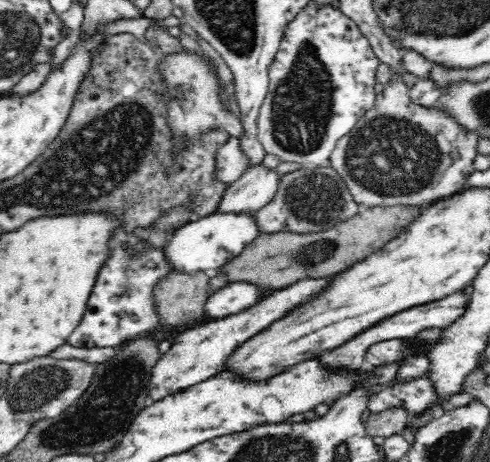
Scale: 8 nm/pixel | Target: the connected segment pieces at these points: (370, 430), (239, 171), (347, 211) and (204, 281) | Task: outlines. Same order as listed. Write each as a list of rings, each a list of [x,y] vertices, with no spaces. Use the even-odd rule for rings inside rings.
[[[392,407],[378,414],[368,414],[364,417],[367,433],[373,436],[392,436],[403,432],[404,425],[411,417],[406,407]]]
[[[228,137],[218,145],[213,172],[215,180],[229,186],[242,176],[246,168],[247,162],[240,152],[236,137]]]
[[[330,165],[302,166],[279,178],[274,198],[253,214],[253,221],[262,233],[314,234],[326,232],[336,224],[354,218],[358,214],[358,205],[342,178]]]
[[[170,272],[154,285],[151,298],[157,322],[162,326],[188,325],[203,314],[210,273]]]

